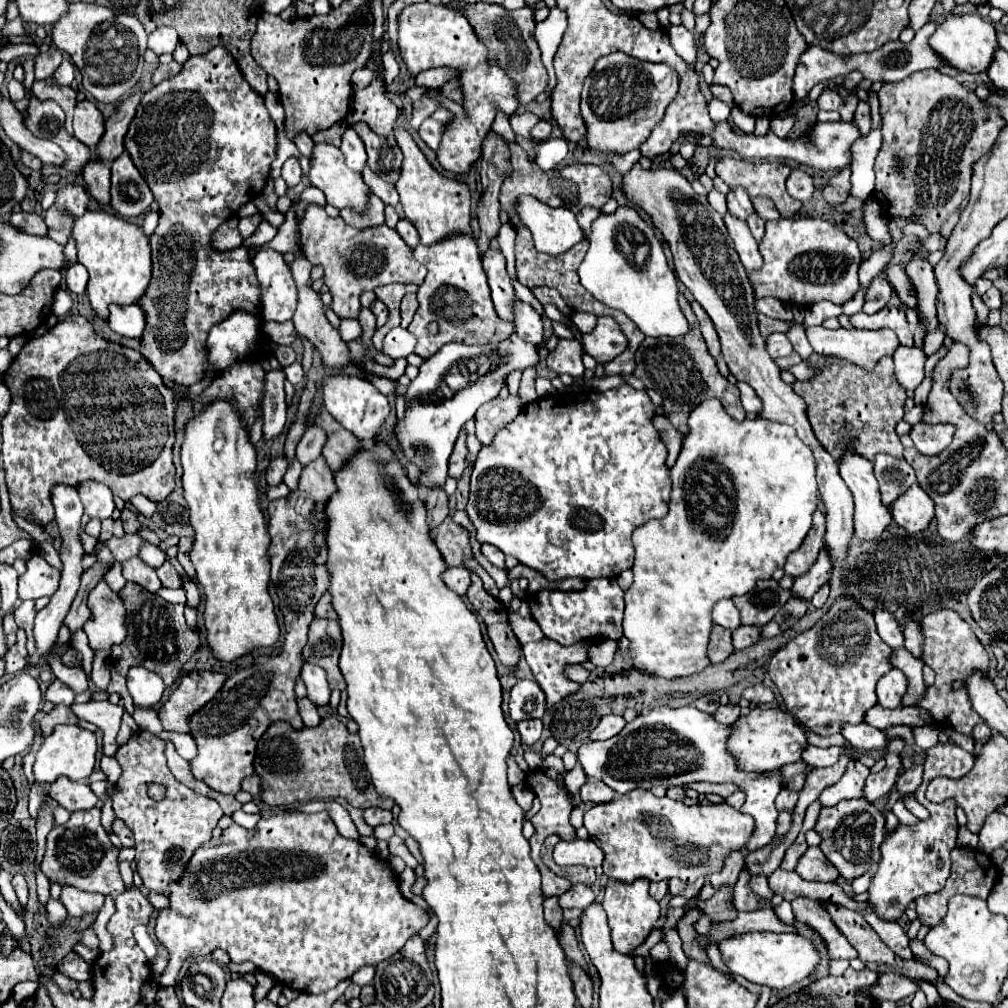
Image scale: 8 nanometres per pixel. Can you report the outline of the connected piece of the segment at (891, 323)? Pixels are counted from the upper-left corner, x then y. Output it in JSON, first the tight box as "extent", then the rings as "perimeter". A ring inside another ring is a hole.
{"extent":[850,306,913,347],"perimeter":[[[886,306],[880,312],[868,316],[864,312],[858,312],[850,316],[850,324],[860,330],[878,330],[878,328],[892,328],[900,340],[902,346],[913,347],[913,334],[910,332],[908,322],[898,306]]]}

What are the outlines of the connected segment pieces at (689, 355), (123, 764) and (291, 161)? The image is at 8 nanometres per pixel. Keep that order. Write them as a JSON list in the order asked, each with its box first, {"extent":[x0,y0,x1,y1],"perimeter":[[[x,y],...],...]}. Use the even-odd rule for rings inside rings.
[{"extent":[634,292,746,434],"perimeter":[[[682,292],[678,294],[678,302],[680,302],[680,308],[682,308],[682,314],[686,316],[686,320],[690,324],[688,334],[684,334],[680,338],[668,338],[668,336],[664,336],[664,338],[650,338],[650,336],[644,338],[644,342],[638,346],[638,350],[634,354],[634,360],[636,360],[634,376],[640,378],[646,388],[652,388],[662,396],[664,416],[682,434],[688,432],[686,418],[688,418],[690,410],[696,408],[700,402],[704,402],[708,398],[718,398],[732,418],[744,420],[746,412],[740,404],[738,388],[734,384],[730,384],[724,376],[720,376],[720,372],[716,368],[716,360],[708,354],[708,348],[706,348],[704,338],[700,334],[698,318],[694,316],[694,312],[690,308],[690,302],[684,298]]]},{"extent":[112,732,224,894],"perimeter":[[[134,732],[132,738],[120,746],[114,754],[114,758],[120,762],[120,768],[122,768],[122,776],[118,778],[116,782],[116,794],[112,796],[112,802],[114,802],[114,814],[126,822],[126,826],[132,830],[134,834],[134,848],[136,848],[136,870],[144,882],[144,886],[148,890],[154,890],[154,892],[160,892],[160,894],[168,894],[168,884],[172,880],[178,880],[192,856],[192,852],[202,846],[204,842],[208,842],[212,838],[212,830],[216,828],[218,820],[224,816],[220,804],[216,800],[210,800],[206,796],[200,796],[196,794],[194,790],[186,788],[184,784],[180,784],[172,772],[168,770],[166,766],[166,754],[164,754],[164,748],[166,748],[166,742],[150,732]],[[150,784],[160,784],[166,788],[166,794],[160,802],[152,802],[152,798],[148,796],[148,786]]]},{"extent":[282,156,302,188],"perimeter":[[[292,156],[284,162],[282,166],[282,178],[288,182],[288,188],[296,186],[300,182],[300,176],[302,176],[302,170],[300,170],[300,164],[298,164],[298,158]]]}]

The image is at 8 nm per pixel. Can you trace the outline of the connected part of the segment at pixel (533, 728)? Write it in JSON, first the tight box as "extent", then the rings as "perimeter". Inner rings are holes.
{"extent":[516,720,542,744],"perimeter":[[[522,720],[516,726],[522,736],[522,744],[534,744],[542,734],[542,720]]]}

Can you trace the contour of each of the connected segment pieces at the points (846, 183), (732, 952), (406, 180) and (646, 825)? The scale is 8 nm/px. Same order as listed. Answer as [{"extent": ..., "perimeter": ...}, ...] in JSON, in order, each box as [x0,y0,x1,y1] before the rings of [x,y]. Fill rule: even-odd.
[{"extent":[824,166,850,204],"perimeter":[[[846,166],[828,180],[824,188],[824,198],[828,204],[842,204],[848,198],[848,190],[850,190],[850,168]]]},{"extent":[718,932,818,988],"perimeter":[[[748,932],[748,934],[740,934],[740,936],[722,940],[718,948],[720,948],[724,964],[730,968],[732,974],[744,976],[746,980],[764,984],[768,988],[786,988],[806,978],[818,962],[818,952],[814,950],[812,942],[796,934]]]},{"extent":[394,126,472,246],"perimeter":[[[396,126],[394,128],[394,138],[404,154],[402,160],[402,172],[396,182],[396,190],[400,194],[400,204],[404,208],[406,218],[416,226],[420,234],[420,242],[430,246],[440,242],[442,238],[462,232],[462,234],[472,234],[470,228],[470,190],[466,182],[442,176],[432,164],[426,160],[418,144],[412,140],[406,128]]]},{"extent":[584,790,754,882],"perimeter":[[[632,790],[612,802],[596,804],[592,810],[584,814],[584,826],[590,832],[590,840],[596,842],[604,852],[604,874],[608,878],[620,882],[634,882],[636,878],[648,878],[650,882],[680,878],[682,882],[696,882],[696,878],[708,878],[712,872],[720,872],[724,860],[734,850],[744,850],[748,846],[748,838],[754,830],[754,818],[742,814],[740,810],[726,804],[694,804],[684,806],[682,802],[670,798],[656,798],[650,790]],[[682,852],[682,862],[676,856]],[[690,854],[700,854],[700,862],[686,864]]]}]

